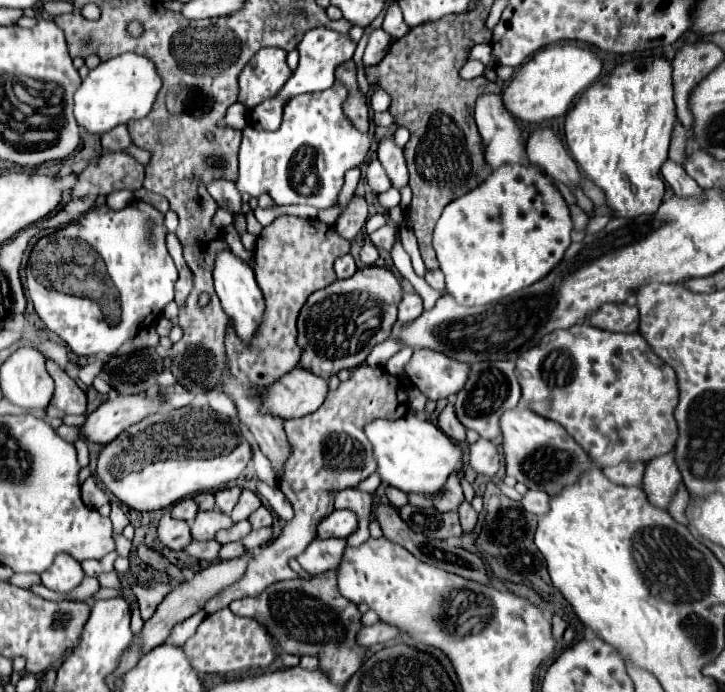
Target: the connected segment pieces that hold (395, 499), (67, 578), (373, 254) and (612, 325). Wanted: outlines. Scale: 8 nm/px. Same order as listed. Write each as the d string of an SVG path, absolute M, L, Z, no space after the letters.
M387 488L387 498L389 498L389 502L391 502L393 506L397 506L397 508L401 508L403 504L409 502L409 500L407 500L407 494L401 492L401 490L397 490L397 488Z
M69 554L55 556L55 562L49 570L41 574L41 580L47 588L57 592L71 592L75 586L81 584L85 572L77 560L73 560Z
M367 242L367 244L361 248L359 258L361 258L361 262L363 262L365 266L373 266L373 264L377 262L377 258L379 258L379 252L377 252L377 248L375 248L371 242Z
M603 304L599 312L589 316L587 320L591 326L609 330L609 332L623 332L631 334L639 328L639 310L635 304Z

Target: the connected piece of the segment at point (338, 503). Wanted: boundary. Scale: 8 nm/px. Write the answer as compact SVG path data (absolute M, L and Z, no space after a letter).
M347 488L343 492L339 492L335 496L335 508L345 508L357 514L359 526L355 536L359 534L359 538L369 538L369 516L371 516L371 508L373 508L373 496L369 492L361 492L357 488Z

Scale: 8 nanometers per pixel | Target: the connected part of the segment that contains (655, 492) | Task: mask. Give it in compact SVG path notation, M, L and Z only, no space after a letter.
M673 452L647 462L643 490L651 504L667 510L667 504L675 494L679 482L681 482L681 472L673 460Z

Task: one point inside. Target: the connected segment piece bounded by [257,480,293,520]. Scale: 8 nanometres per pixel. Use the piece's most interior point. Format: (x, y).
(278, 500)

